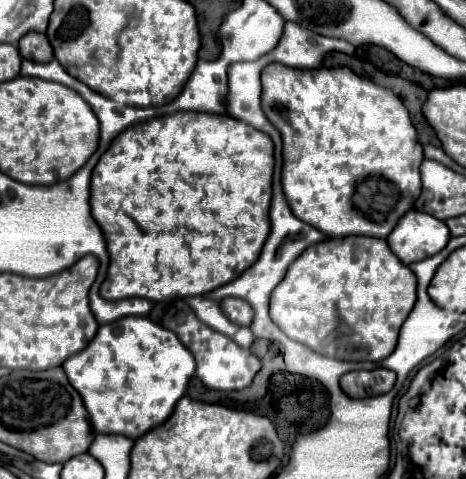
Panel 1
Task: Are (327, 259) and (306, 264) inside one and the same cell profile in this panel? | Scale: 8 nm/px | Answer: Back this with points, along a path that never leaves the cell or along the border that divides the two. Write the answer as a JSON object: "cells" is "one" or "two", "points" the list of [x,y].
{"cells":"one","points":[[307,264]]}

